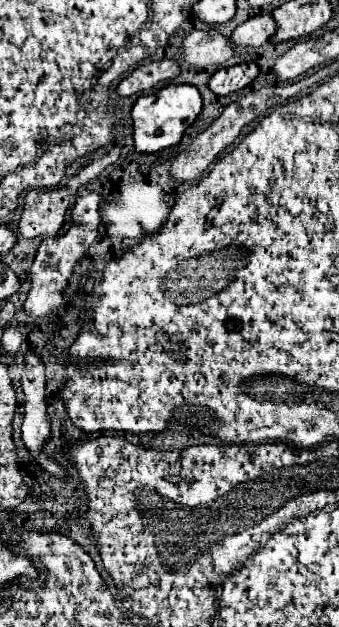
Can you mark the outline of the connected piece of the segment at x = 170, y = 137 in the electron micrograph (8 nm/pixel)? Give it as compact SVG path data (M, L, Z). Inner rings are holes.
M170 84L156 94L140 96L132 108L134 120L134 146L138 152L158 152L174 146L182 140L188 126L194 124L202 112L202 96L196 86L190 84Z

